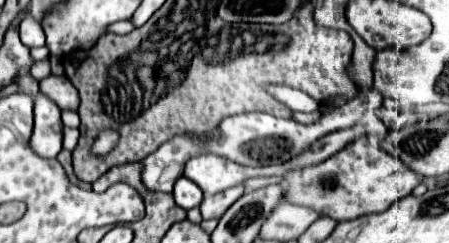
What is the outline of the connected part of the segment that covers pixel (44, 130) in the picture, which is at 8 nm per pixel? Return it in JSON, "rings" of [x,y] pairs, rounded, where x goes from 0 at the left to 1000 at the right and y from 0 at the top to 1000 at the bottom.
{"rings":[[[100,391],[78,399],[78,531],[69,564],[69,613],[91,646],[127,646],[140,588],[136,457]]]}

